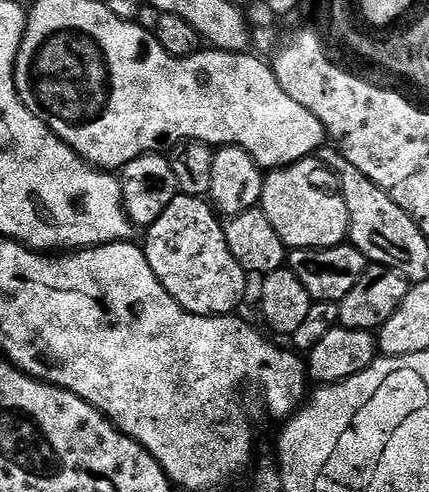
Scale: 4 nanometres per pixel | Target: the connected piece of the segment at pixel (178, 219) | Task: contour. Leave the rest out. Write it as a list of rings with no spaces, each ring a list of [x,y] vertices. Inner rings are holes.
[[[178,194],[145,232],[144,250],[152,273],[190,315],[234,315],[246,295],[246,270],[232,257],[223,224],[205,198]]]

